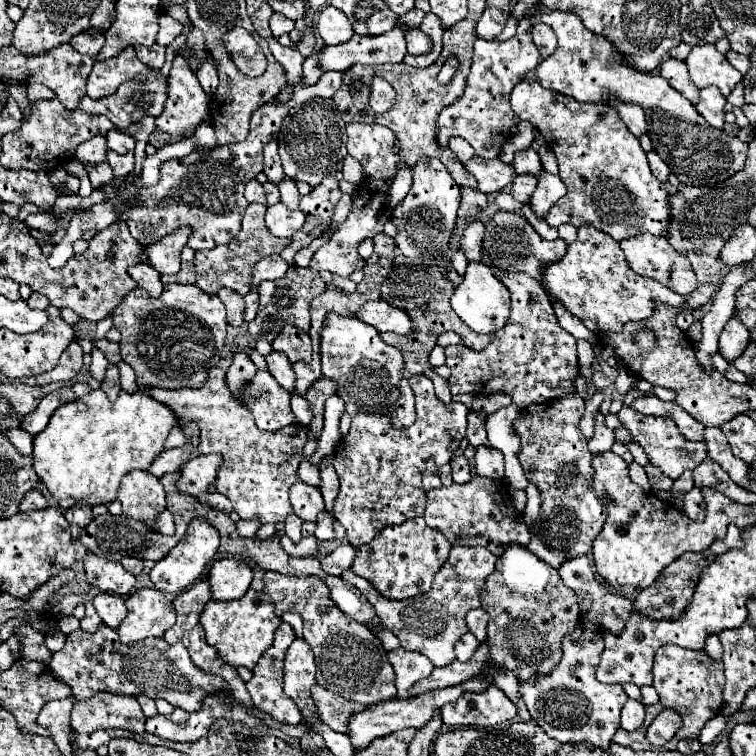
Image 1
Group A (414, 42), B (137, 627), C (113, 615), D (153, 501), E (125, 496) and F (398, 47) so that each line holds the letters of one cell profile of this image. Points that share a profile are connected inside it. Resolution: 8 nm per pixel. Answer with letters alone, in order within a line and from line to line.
A
B
C
D E
F

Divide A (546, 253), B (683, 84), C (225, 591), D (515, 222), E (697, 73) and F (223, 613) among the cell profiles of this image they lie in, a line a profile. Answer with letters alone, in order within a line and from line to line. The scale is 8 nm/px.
A D
B
C
E
F

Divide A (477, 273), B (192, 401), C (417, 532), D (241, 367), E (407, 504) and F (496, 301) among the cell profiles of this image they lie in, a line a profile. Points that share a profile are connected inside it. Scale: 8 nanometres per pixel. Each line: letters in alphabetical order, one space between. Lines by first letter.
A F
B
C
D
E

